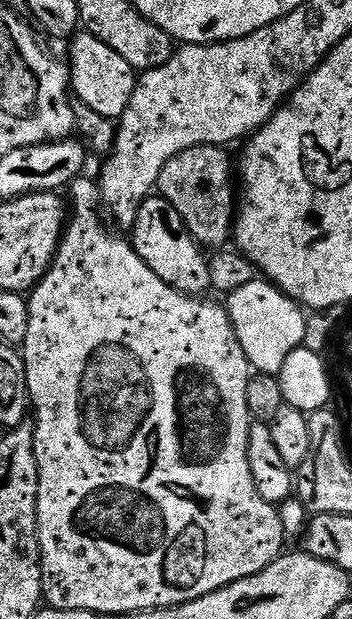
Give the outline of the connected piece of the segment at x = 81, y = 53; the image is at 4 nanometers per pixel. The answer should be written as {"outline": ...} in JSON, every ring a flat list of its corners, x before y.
{"outline":[[87,30,81,31,71,44,70,88,74,96,102,116,109,118,123,116,136,90,137,69,131,68,126,58,122,58,122,54,106,46,106,42,94,38]]}

